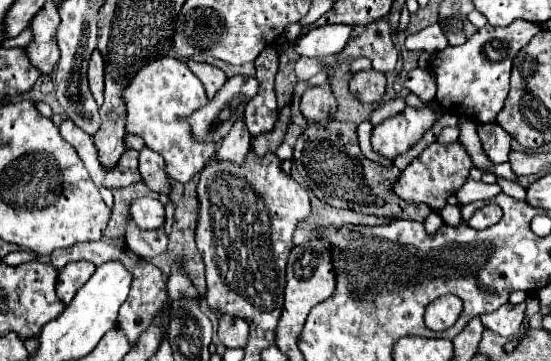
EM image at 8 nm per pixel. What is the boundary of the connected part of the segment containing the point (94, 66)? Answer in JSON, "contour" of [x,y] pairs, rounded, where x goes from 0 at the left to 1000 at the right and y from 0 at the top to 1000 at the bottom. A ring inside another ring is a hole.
{"contour":[[[169,144],[162,172],[162,244],[172,283],[187,288],[187,161],[180,144]]]}

